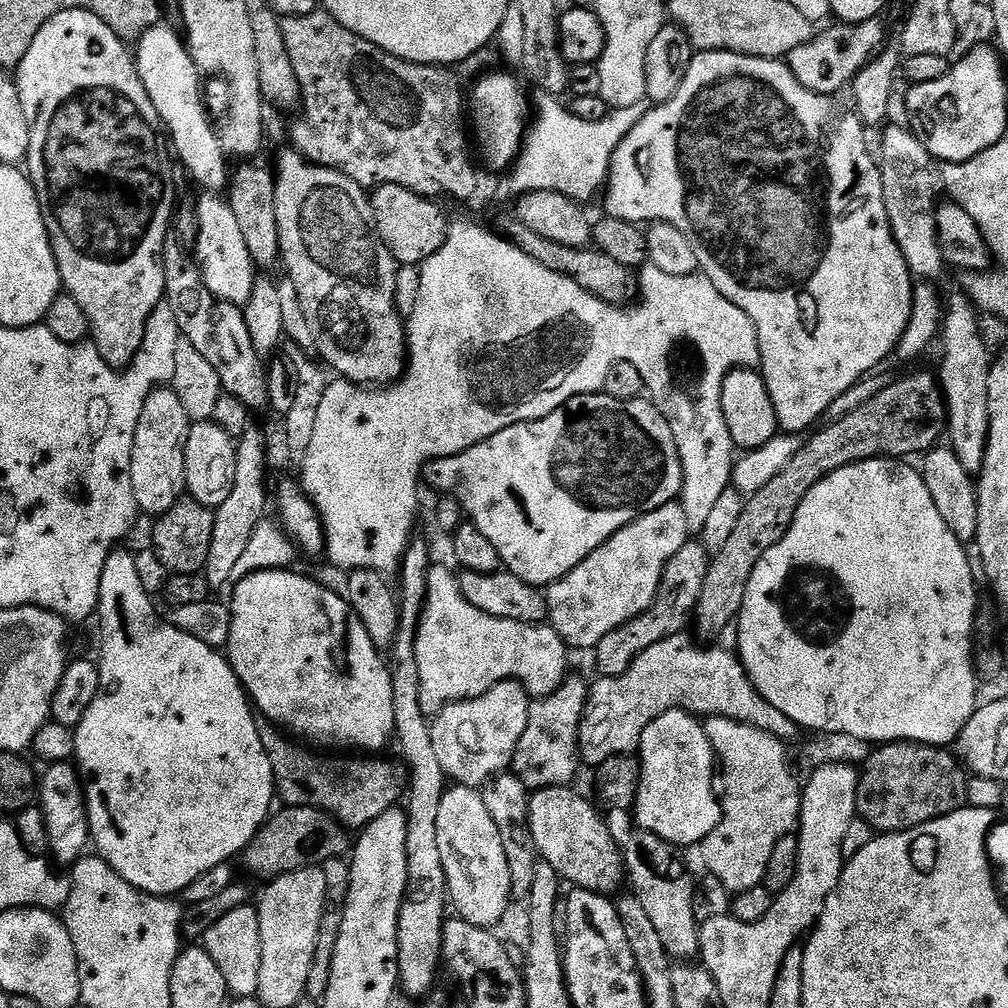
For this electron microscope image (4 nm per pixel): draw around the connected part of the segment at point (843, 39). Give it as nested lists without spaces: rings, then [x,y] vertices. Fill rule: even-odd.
[[[883,19],[867,20],[861,24],[837,23],[837,28],[828,28],[825,32],[817,31],[810,42],[794,46],[786,53],[788,69],[810,90],[819,96],[839,97],[839,92],[849,87],[856,75],[861,72],[873,56],[885,47]]]

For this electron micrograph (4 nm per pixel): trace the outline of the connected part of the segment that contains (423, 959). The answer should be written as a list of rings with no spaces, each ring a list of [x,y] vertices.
[[[419,538],[413,539],[408,545],[407,552],[398,569],[400,576],[400,588],[398,586],[398,601],[400,609],[400,625],[397,630],[397,638],[393,642],[390,655],[390,671],[392,673],[392,685],[394,686],[394,736],[400,740],[400,756],[404,759],[403,767],[410,775],[406,780],[406,815],[408,817],[408,833],[406,834],[406,854],[408,855],[408,891],[404,903],[400,906],[398,918],[398,963],[400,964],[400,983],[402,992],[408,996],[427,997],[427,992],[436,984],[436,967],[441,967],[442,953],[444,950],[444,904],[446,908],[446,874],[442,866],[442,850],[438,850],[438,806],[440,798],[446,790],[446,777],[442,765],[434,754],[434,742],[432,741],[432,726],[429,717],[425,716],[420,705],[420,683],[418,682],[418,662],[414,654],[416,645],[416,627],[420,625],[420,612],[424,608],[424,599],[428,593],[428,548]]]

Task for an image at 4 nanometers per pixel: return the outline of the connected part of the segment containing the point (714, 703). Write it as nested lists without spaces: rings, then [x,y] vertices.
[[[683,632],[654,643],[649,649],[644,650],[631,664],[630,669],[622,675],[599,677],[598,682],[589,687],[587,706],[580,723],[579,757],[583,763],[585,761],[590,768],[597,768],[607,758],[633,753],[639,747],[641,736],[650,722],[672,709],[682,709],[700,718],[730,718],[752,725],[756,729],[766,730],[786,742],[800,734],[799,725],[758,694],[749,680],[748,672],[733,651],[730,653],[724,648],[704,649],[694,644],[688,635],[689,633]]]

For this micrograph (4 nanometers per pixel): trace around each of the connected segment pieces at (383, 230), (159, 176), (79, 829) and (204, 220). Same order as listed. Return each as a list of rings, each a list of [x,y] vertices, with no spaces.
[[[382,184],[371,193],[372,209],[376,219],[376,229],[382,242],[400,266],[419,266],[429,260],[448,237],[450,219],[439,208],[435,199],[420,196],[397,184]]]
[[[66,10],[62,14],[54,14],[54,18],[50,18],[50,22],[42,26],[42,30],[38,30],[38,38],[34,38],[30,50],[26,50],[26,58],[22,58],[22,62],[15,69],[14,79],[30,130],[26,175],[38,194],[38,202],[44,215],[44,225],[48,231],[48,240],[52,243],[54,258],[58,262],[63,291],[72,296],[74,302],[78,302],[78,306],[82,306],[82,311],[88,319],[88,331],[100,357],[114,369],[129,368],[144,341],[150,314],[165,299],[164,239],[168,233],[168,226],[172,223],[177,204],[176,180],[172,177],[174,156],[170,151],[170,141],[166,135],[164,122],[160,119],[158,110],[154,110],[154,102],[150,102],[150,94],[146,94],[146,86],[142,86],[142,78],[136,69],[136,62],[129,45],[120,40],[111,26],[102,22],[102,18],[98,18],[93,12]]]
[[[71,763],[49,764],[43,770],[44,776],[42,772],[38,780],[38,807],[46,820],[48,850],[57,865],[71,866],[85,855],[87,848],[84,847],[90,844],[84,786],[79,771]]]
[[[204,194],[201,198],[200,204],[195,205],[196,210],[196,262],[200,265],[200,273],[204,279],[204,284],[210,290],[210,294],[214,294],[219,300],[226,301],[227,304],[235,304],[242,306],[250,298],[250,292],[254,290],[254,282],[258,279],[258,269],[255,264],[252,263],[250,258],[250,250],[246,250],[246,238],[242,238],[242,229],[238,227],[238,218],[234,218],[234,210],[228,205],[227,199],[220,194]]]

